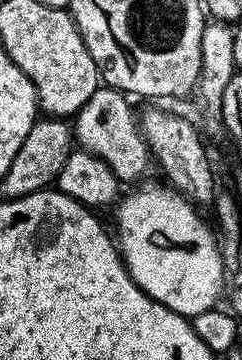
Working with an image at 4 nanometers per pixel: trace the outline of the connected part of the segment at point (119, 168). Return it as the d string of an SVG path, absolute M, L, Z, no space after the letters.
M100 85L84 107L73 118L75 144L87 153L93 153L109 164L121 184L137 184L152 165L152 156L142 137L137 112L128 103L126 94L111 87Z

